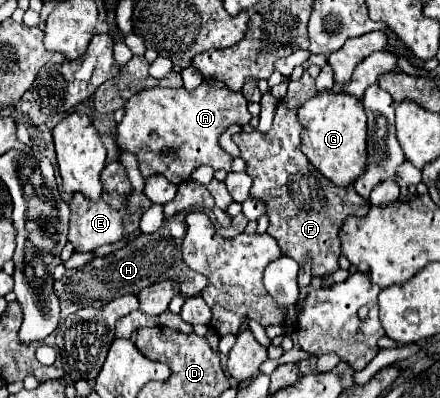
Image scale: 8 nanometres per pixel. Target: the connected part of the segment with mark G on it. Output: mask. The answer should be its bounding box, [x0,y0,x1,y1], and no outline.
[299,88,367,186]

